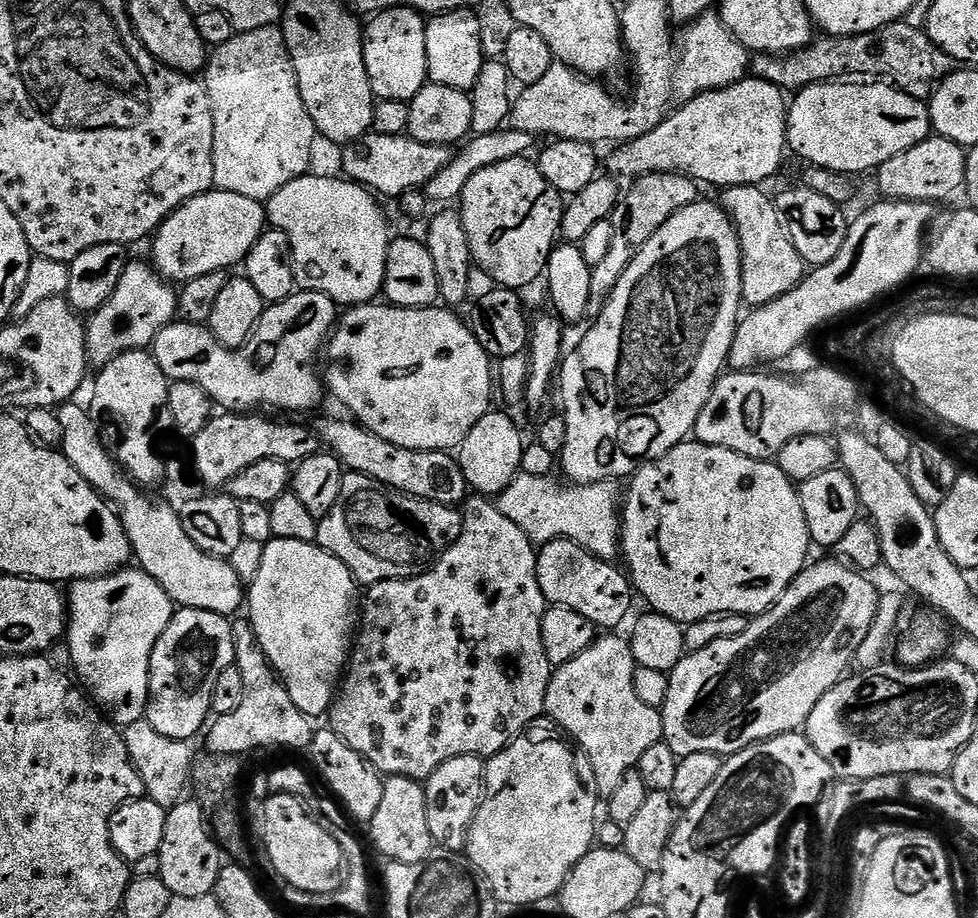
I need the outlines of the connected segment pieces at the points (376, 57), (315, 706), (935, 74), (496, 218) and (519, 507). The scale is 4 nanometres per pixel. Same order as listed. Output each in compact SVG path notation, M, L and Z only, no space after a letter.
M391 8L378 12L364 28L364 61L376 100L411 102L424 89L428 79L425 17L412 8Z
M275 538L264 545L262 570L258 570L258 578L250 581L247 589L246 616L252 621L254 634L272 669L286 686L294 706L298 706L298 710L310 718L329 715L338 685L346 671L354 647L352 603L356 600L356 591L358 585L351 570L319 544Z
M897 22L887 24L885 28L879 28L866 34L857 36L830 36L825 35L824 40L817 39L804 48L783 54L761 52L753 55L750 60L750 72L753 77L772 83L774 86L783 89L785 93L795 94L802 91L811 84L827 84L829 82L844 82L849 78L879 78L894 88L901 88L906 94L914 98L927 101L932 95L932 89L953 71L954 62L928 36L923 27L915 28L909 22Z
M528 158L498 162L478 170L466 182L458 211L466 226L472 263L501 288L525 290L545 275L548 259L558 243L565 197L550 186L539 167Z
M521 471L519 476L506 486L506 490L498 498L502 514L510 518L532 539L537 546L548 544L551 540L572 540L578 546L582 546L590 554L594 554L600 560L615 561L622 552L622 488L615 480L603 480L593 484L555 484L555 479L546 476L535 476Z

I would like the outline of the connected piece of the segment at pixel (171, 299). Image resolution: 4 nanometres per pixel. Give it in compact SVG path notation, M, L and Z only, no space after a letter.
M136 259L129 262L122 278L118 278L114 294L110 294L107 302L97 312L91 313L87 321L86 346L89 365L99 370L120 352L147 349L156 335L177 319L177 295L177 289L166 282L151 263L143 264Z

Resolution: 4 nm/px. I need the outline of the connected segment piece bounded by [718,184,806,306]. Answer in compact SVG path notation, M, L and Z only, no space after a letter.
M750 185L725 187L718 203L727 212L736 227L736 237L740 243L740 269L742 270L743 303L748 306L769 304L774 298L797 288L806 275L806 265L802 254L794 246L786 226L776 209L776 201L763 192L764 188Z

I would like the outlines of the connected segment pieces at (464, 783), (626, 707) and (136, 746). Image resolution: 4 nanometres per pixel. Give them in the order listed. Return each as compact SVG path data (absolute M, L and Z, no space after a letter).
M459 756L450 758L434 770L427 780L423 781L424 793L426 794L426 822L430 825L432 843L437 849L445 848L445 853L460 854L465 851L468 843L468 831L476 817L476 811L480 809L480 800L484 796L484 770L486 764L478 756Z
M620 634L597 635L596 641L586 646L586 650L578 654L578 658L570 658L570 662L559 665L553 671L544 703L545 713L549 717L552 715L551 723L557 729L565 728L569 732L567 735L579 745L582 752L584 747L588 764L592 767L592 776L596 779L595 791L604 798L614 794L614 789L621 784L622 778L626 778L628 772L635 769L642 754L646 754L650 746L661 743L664 738L664 717L661 709L646 706L646 702L640 701L634 690L634 674L638 665L632 653L632 645L625 637L623 640L616 635Z
M146 718L127 725L123 729L122 735L132 764L138 770L144 783L147 799L158 802L158 806L166 809L181 803L190 788L194 759L193 745L187 740L175 740L158 734L158 730L154 730L154 726L150 726L150 722Z

